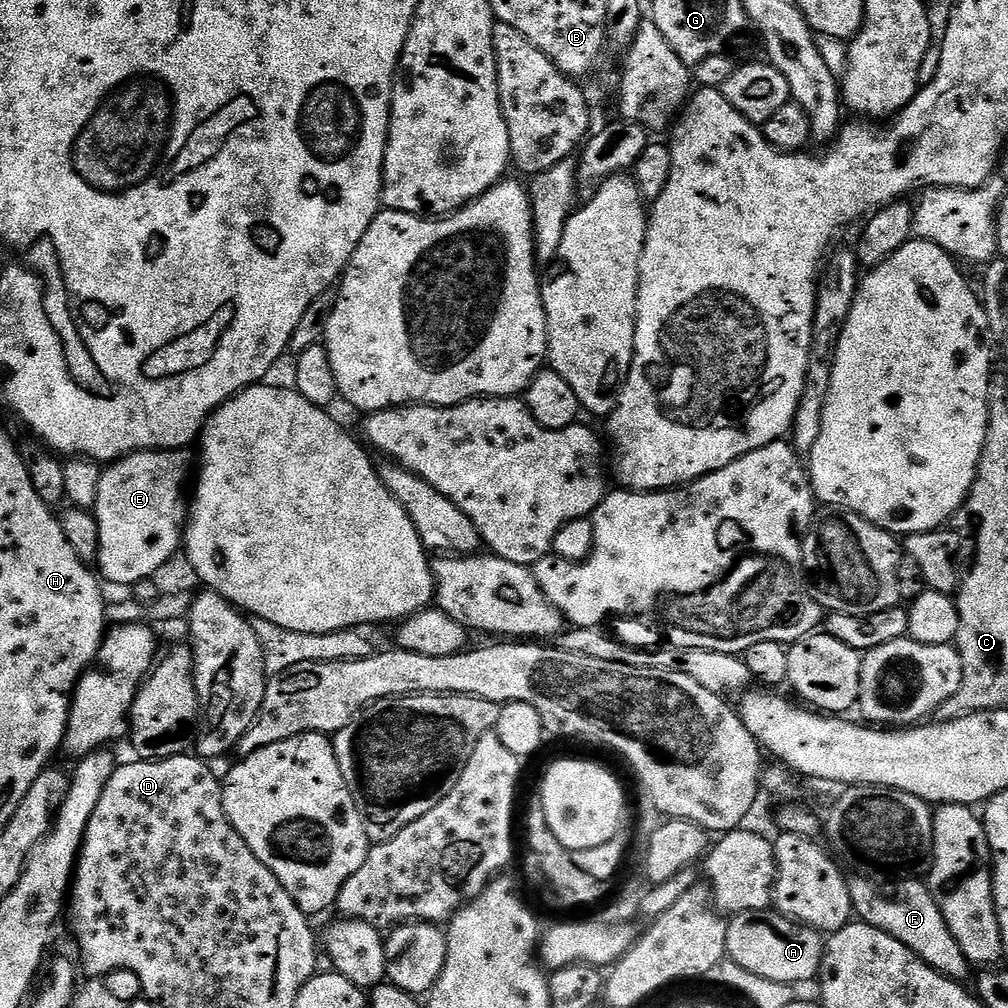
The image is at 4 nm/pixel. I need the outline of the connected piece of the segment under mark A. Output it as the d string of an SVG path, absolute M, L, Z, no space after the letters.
M775 910L741 912L728 920L726 956L738 962L742 970L758 974L758 978L799 986L819 977L825 943L825 937L815 928L799 924L796 920L788 920Z

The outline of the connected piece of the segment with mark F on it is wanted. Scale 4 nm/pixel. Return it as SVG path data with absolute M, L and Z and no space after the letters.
M853 875L848 881L850 886L850 902L852 911L863 923L874 926L902 942L915 956L922 958L936 972L957 982L967 981L970 965L966 954L954 942L954 934L950 934L950 926L946 926L946 918L942 918L942 910L938 910L938 902L934 902L932 891L923 879L905 880L899 885L900 893L896 900L876 892L877 885L868 877Z

